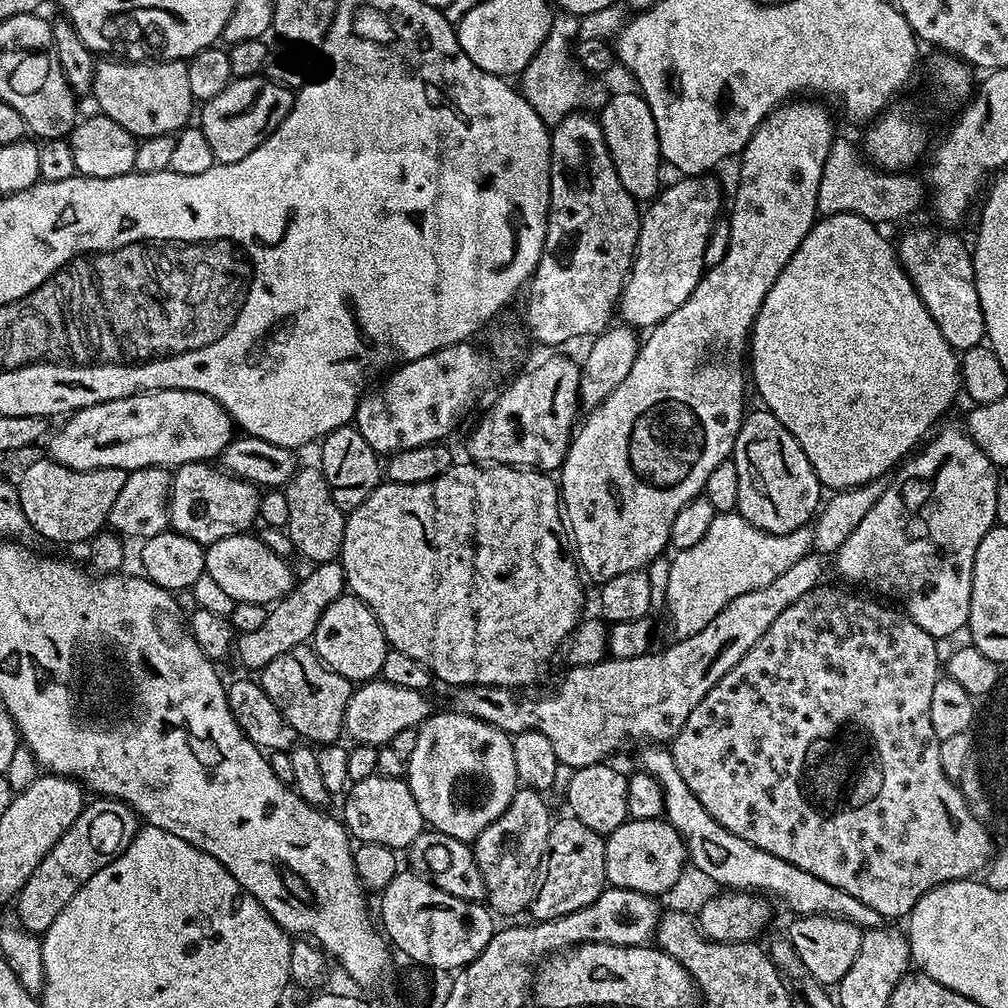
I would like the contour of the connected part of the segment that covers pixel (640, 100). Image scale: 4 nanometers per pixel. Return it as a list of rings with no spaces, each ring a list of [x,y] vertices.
[[[631,91],[616,92],[609,100],[607,97],[599,109],[598,119],[604,131],[606,146],[610,150],[610,158],[614,162],[614,170],[618,170],[618,178],[622,178],[622,186],[626,186],[628,193],[637,202],[648,202],[662,188],[662,183],[660,184],[660,168],[662,169],[660,143],[650,106],[639,91]]]

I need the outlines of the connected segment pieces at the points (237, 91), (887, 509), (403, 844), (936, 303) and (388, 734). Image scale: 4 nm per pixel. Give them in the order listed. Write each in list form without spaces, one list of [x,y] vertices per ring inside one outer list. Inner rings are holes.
[[[267,75],[237,76],[232,83],[218,94],[218,98],[203,101],[198,112],[198,127],[206,139],[210,141],[210,150],[214,150],[214,158],[218,164],[238,162],[250,154],[250,150],[258,150],[274,130],[290,114],[294,99],[293,89],[284,84],[276,84]]]
[[[941,427],[915,455],[905,459],[895,469],[894,475],[888,481],[888,489],[882,494],[882,498],[878,498],[878,502],[874,502],[870,514],[866,514],[866,518],[862,518],[862,522],[858,522],[854,534],[850,534],[850,538],[846,538],[846,542],[842,542],[840,549],[834,553],[834,560],[836,560],[836,568],[840,571],[841,578],[849,580],[849,582],[844,582],[849,585],[861,584],[862,587],[869,588],[872,592],[881,592],[882,595],[889,596],[889,598],[884,598],[899,605],[903,611],[907,612],[911,620],[918,622],[918,626],[922,626],[922,630],[926,630],[926,634],[935,637],[955,637],[956,632],[963,633],[965,631],[968,623],[972,575],[974,574],[974,554],[978,554],[978,546],[982,542],[982,538],[996,524],[996,474],[998,468],[997,465],[990,462],[990,458],[986,458],[986,454],[982,454],[982,450],[970,439],[963,427],[943,428]]]
[[[379,774],[367,776],[355,781],[347,789],[344,798],[342,823],[353,841],[361,844],[378,842],[378,846],[406,850],[414,838],[425,831],[422,810],[418,810],[418,802],[414,802],[414,794],[410,794],[407,779],[386,778]]]
[[[916,228],[906,233],[900,244],[898,240],[898,255],[916,293],[922,298],[926,310],[930,310],[930,318],[934,318],[938,330],[942,330],[942,338],[961,353],[985,343],[982,302],[978,302],[969,245],[964,245],[952,233],[955,231],[936,228]]]
[[[383,678],[361,683],[346,706],[344,732],[356,744],[391,745],[394,734],[399,734],[401,730],[419,729],[433,715],[434,707],[426,697],[424,692],[406,690],[406,686],[394,686]]]

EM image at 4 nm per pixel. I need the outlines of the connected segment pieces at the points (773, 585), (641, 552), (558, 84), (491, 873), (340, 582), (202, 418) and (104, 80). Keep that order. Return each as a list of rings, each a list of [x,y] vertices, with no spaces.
[[[816,554],[798,558],[764,589],[734,598],[702,631],[677,639],[661,652],[649,650],[634,658],[606,658],[597,664],[569,667],[557,688],[537,696],[532,690],[513,690],[497,684],[460,686],[455,689],[451,707],[509,734],[541,732],[568,770],[603,764],[631,740],[667,745],[686,726],[694,706],[774,626],[774,618],[823,581],[824,564],[819,559],[823,560]]]
[[[796,98],[791,102],[785,102],[780,105],[779,108],[774,109],[769,116],[764,119],[758,126],[758,130],[750,138],[750,142],[744,147],[742,153],[742,159],[740,164],[740,181],[736,184],[736,197],[732,200],[732,217],[726,220],[726,225],[729,230],[729,245],[726,247],[725,257],[722,258],[722,262],[718,263],[718,266],[707,269],[704,275],[701,276],[698,286],[694,286],[694,290],[690,294],[690,298],[686,298],[686,302],[682,302],[682,306],[678,310],[674,310],[674,314],[670,314],[670,318],[666,318],[662,323],[657,324],[655,328],[651,329],[647,333],[648,337],[643,337],[639,350],[636,352],[634,358],[634,366],[630,366],[630,374],[626,374],[626,379],[622,381],[622,386],[618,386],[618,390],[614,390],[614,394],[610,394],[610,398],[606,398],[606,402],[599,404],[597,408],[591,409],[587,413],[588,417],[583,417],[582,423],[575,429],[572,437],[572,442],[568,446],[568,453],[564,459],[564,463],[560,465],[558,469],[558,487],[560,490],[560,499],[562,501],[562,512],[566,517],[566,524],[572,527],[572,540],[576,543],[574,547],[574,556],[578,561],[578,567],[585,577],[589,581],[596,580],[595,582],[603,582],[610,578],[615,578],[618,574],[626,574],[626,570],[638,570],[639,568],[647,569],[648,565],[652,563],[656,557],[663,557],[665,555],[664,547],[667,549],[670,544],[670,526],[674,526],[674,518],[678,518],[678,510],[682,510],[682,506],[686,506],[686,502],[690,502],[695,496],[701,495],[706,486],[706,478],[710,478],[710,474],[718,466],[718,462],[729,459],[732,454],[732,447],[736,441],[736,435],[738,430],[742,426],[746,415],[746,407],[744,408],[744,384],[746,388],[746,368],[740,365],[740,351],[745,351],[746,345],[750,340],[750,333],[752,331],[752,324],[756,320],[758,310],[762,306],[762,302],[766,298],[766,294],[770,290],[770,286],[774,286],[774,282],[778,278],[778,274],[782,274],[782,270],[786,266],[786,262],[790,262],[790,258],[794,254],[794,250],[798,250],[798,246],[802,246],[802,238],[806,238],[806,234],[812,228],[813,224],[818,219],[818,209],[816,203],[818,202],[818,182],[822,182],[822,166],[826,166],[826,158],[830,154],[832,145],[834,143],[834,135],[832,136],[832,116],[823,108],[823,103],[817,102],[812,98]]]
[[[553,15],[552,34],[546,38],[546,42],[538,50],[538,54],[534,54],[532,61],[518,76],[519,91],[523,92],[526,102],[549,126],[555,126],[572,112],[592,110],[592,107],[595,109],[602,100],[602,96],[596,93],[595,86],[588,81],[589,73],[581,68],[574,55],[574,41],[581,35],[581,33],[579,34],[580,24],[581,21],[575,16]]]
[[[521,787],[514,794],[510,806],[506,806],[504,813],[494,822],[490,822],[490,826],[486,826],[482,834],[476,836],[474,851],[478,870],[482,870],[482,882],[486,882],[486,904],[497,917],[516,916],[523,908],[525,911],[531,905],[534,885],[544,862],[546,838],[550,834],[554,819],[553,813],[548,813],[548,804],[544,800],[547,799],[534,789]]]
[[[338,562],[318,564],[311,570],[313,572],[306,573],[301,580],[299,577],[291,590],[268,608],[266,622],[262,622],[258,630],[242,632],[235,637],[234,656],[240,659],[242,667],[259,670],[274,662],[278,654],[286,654],[286,650],[294,650],[299,644],[308,644],[318,626],[318,618],[326,614],[326,606],[345,595],[344,568]]]
[[[181,388],[141,392],[138,396],[78,408],[64,422],[47,437],[47,455],[74,470],[120,468],[126,473],[139,468],[175,470],[182,464],[215,461],[234,438],[230,414],[217,400]]]
[[[104,58],[96,65],[96,73],[92,79],[91,99],[96,99],[96,104],[101,113],[110,117],[114,122],[118,122],[118,126],[122,126],[122,130],[126,130],[131,136],[143,138],[145,136],[172,136],[180,131],[181,128],[189,127],[191,118],[194,116],[194,101],[190,94],[190,74],[188,73],[188,65],[183,60],[160,60],[159,62],[125,62],[120,58]]]

